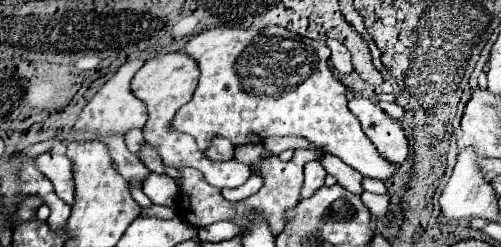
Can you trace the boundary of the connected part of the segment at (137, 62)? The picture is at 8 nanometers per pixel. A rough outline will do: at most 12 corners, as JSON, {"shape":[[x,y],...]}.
{"shape":[[143,58],[125,62],[89,100],[71,140],[103,140],[125,180],[149,168],[127,150],[147,110],[131,92]]}

